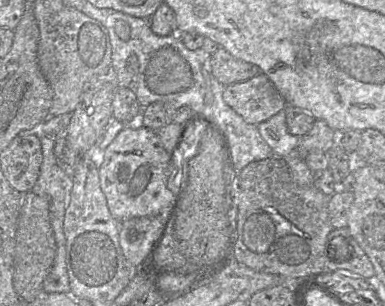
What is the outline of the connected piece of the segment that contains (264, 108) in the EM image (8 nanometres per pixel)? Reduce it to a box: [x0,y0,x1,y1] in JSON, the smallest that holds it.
[223,75,286,125]

